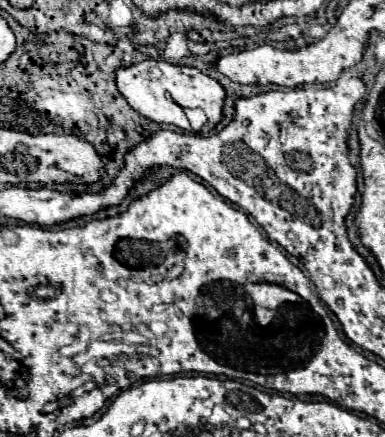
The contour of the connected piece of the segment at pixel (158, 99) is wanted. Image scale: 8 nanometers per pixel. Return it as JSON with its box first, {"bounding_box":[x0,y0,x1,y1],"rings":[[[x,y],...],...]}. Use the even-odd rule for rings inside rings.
{"bounding_box":[116,59,224,127],"rings":[[[146,59],[128,67],[120,67],[116,71],[116,85],[134,111],[156,123],[172,123],[172,109],[174,109],[172,105],[180,105],[182,109],[184,107],[204,109],[210,127],[214,127],[222,119],[222,105],[224,105],[222,85],[194,67],[180,67],[180,65],[170,65],[166,61]],[[166,93],[170,95],[170,101],[166,99]]]}

